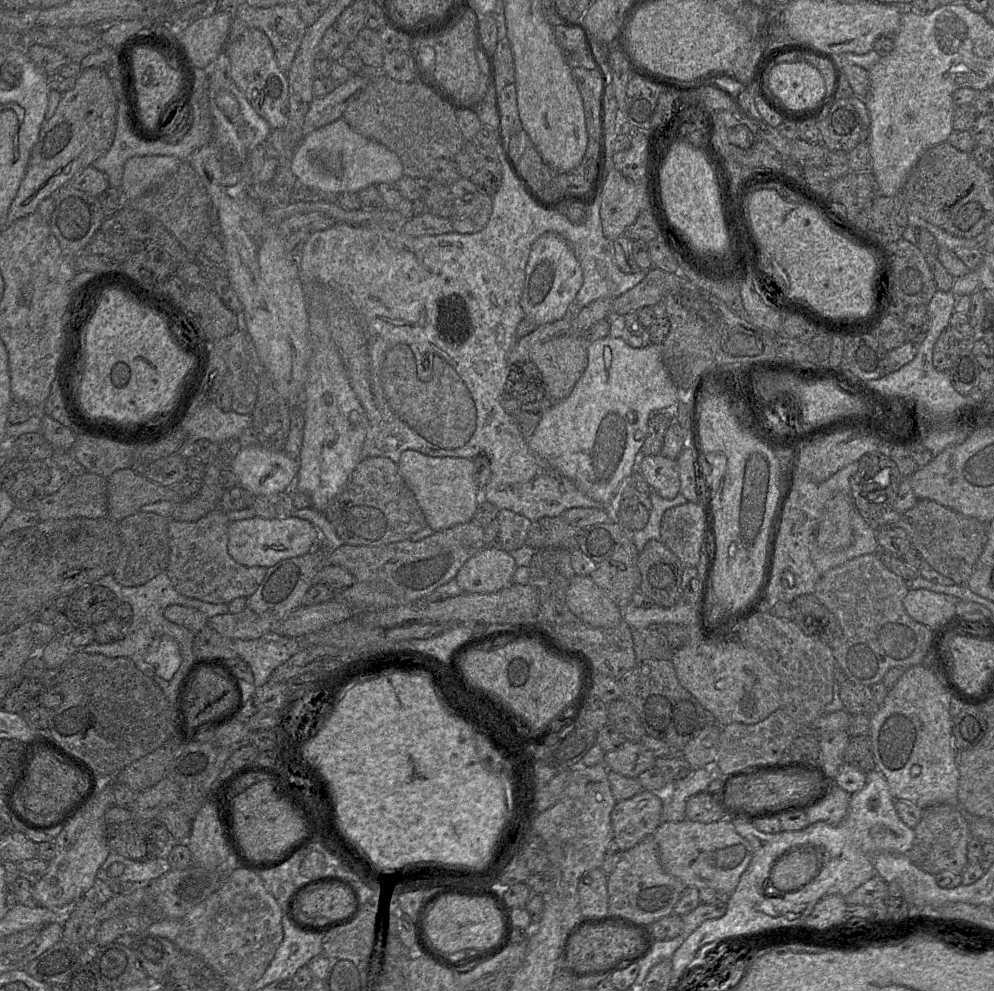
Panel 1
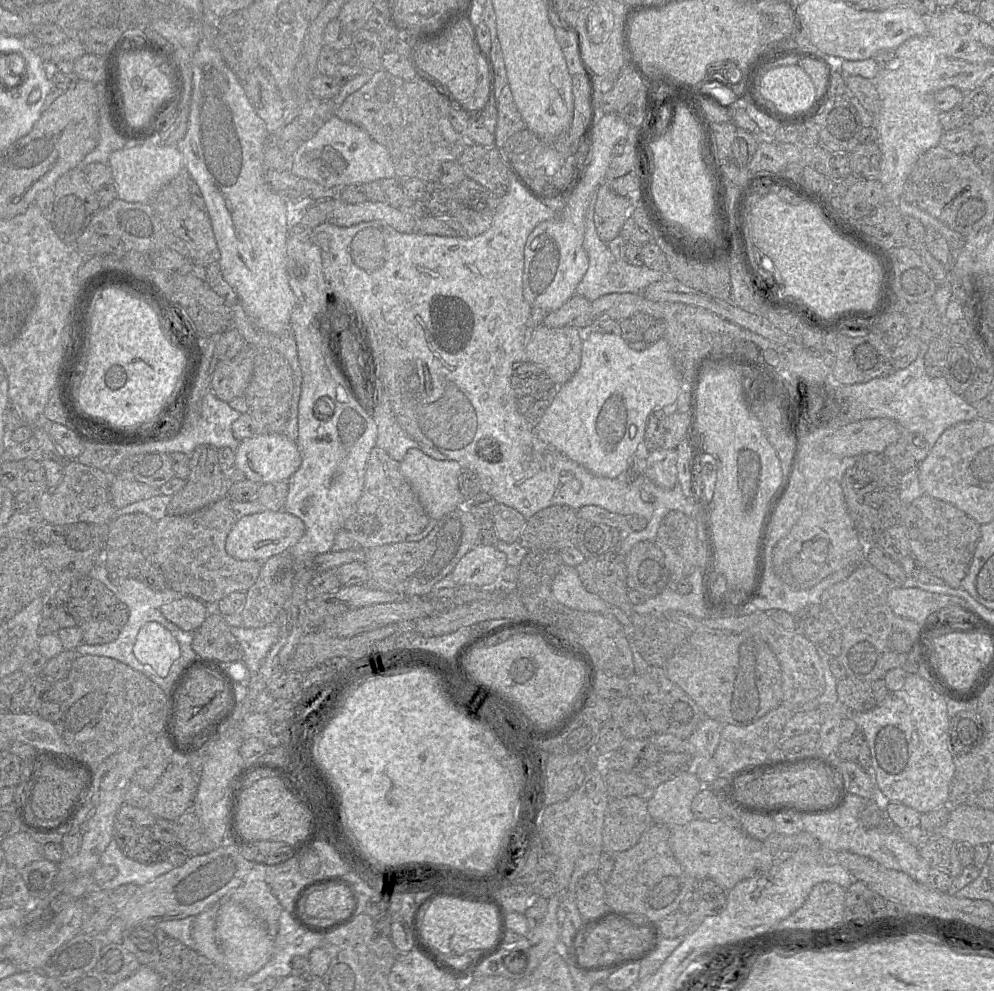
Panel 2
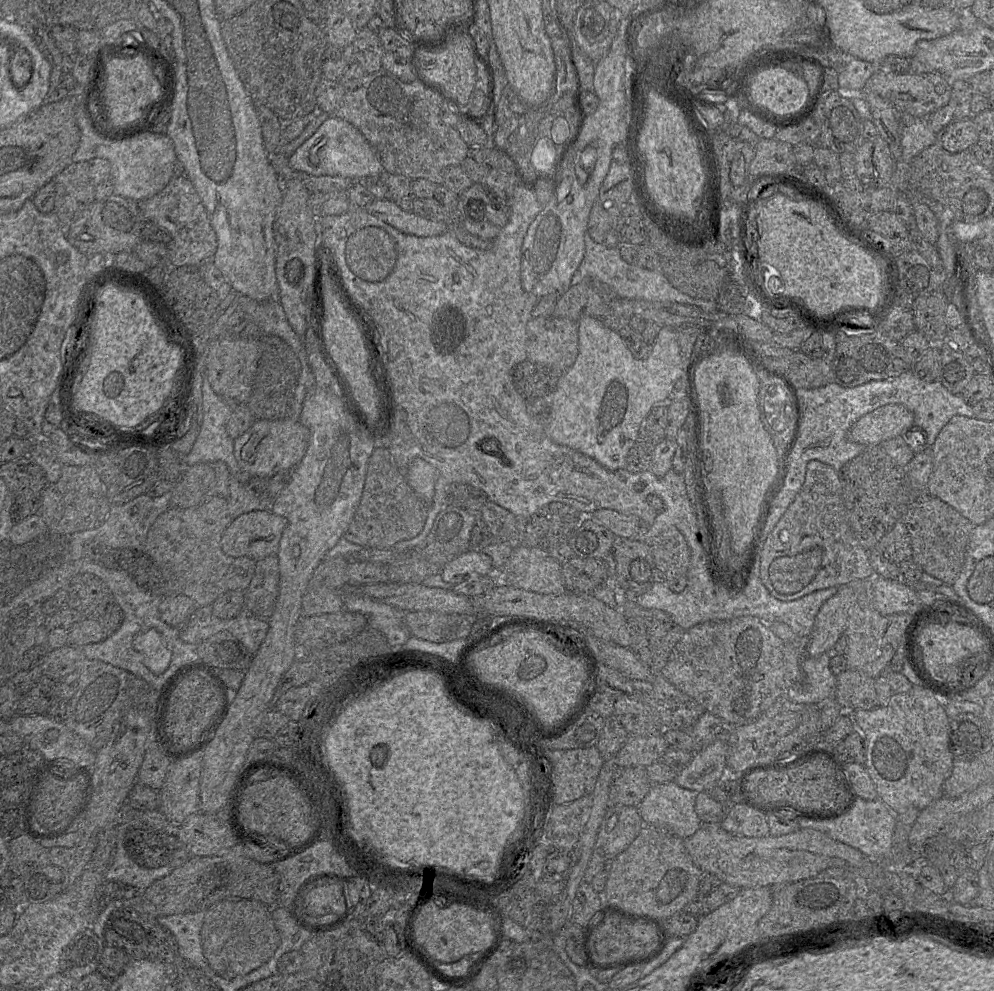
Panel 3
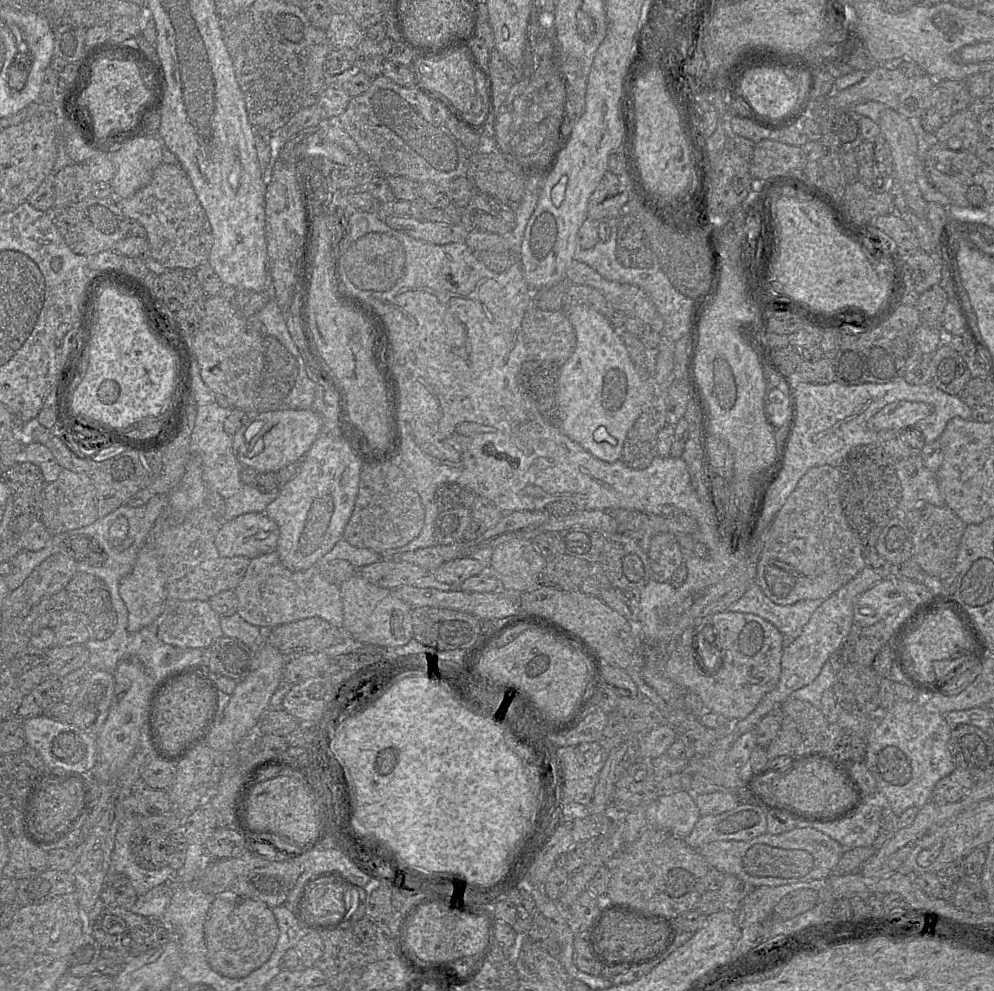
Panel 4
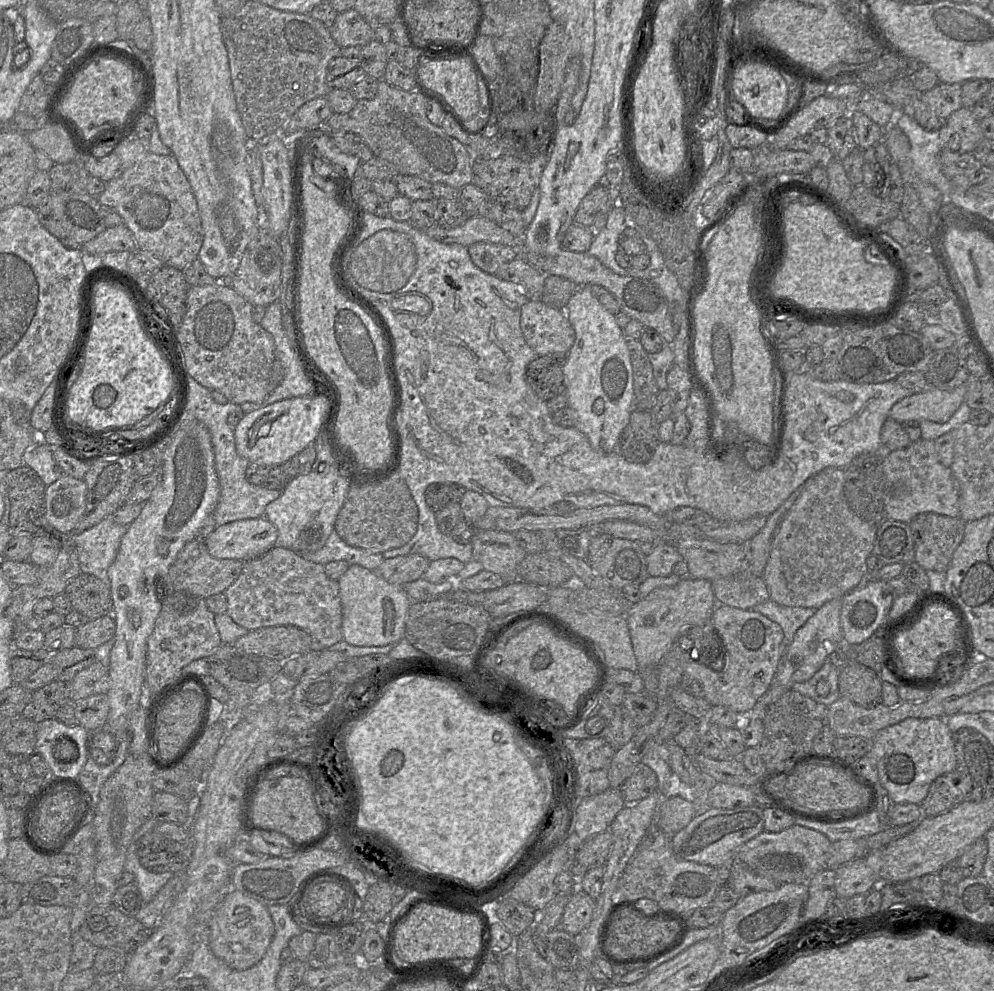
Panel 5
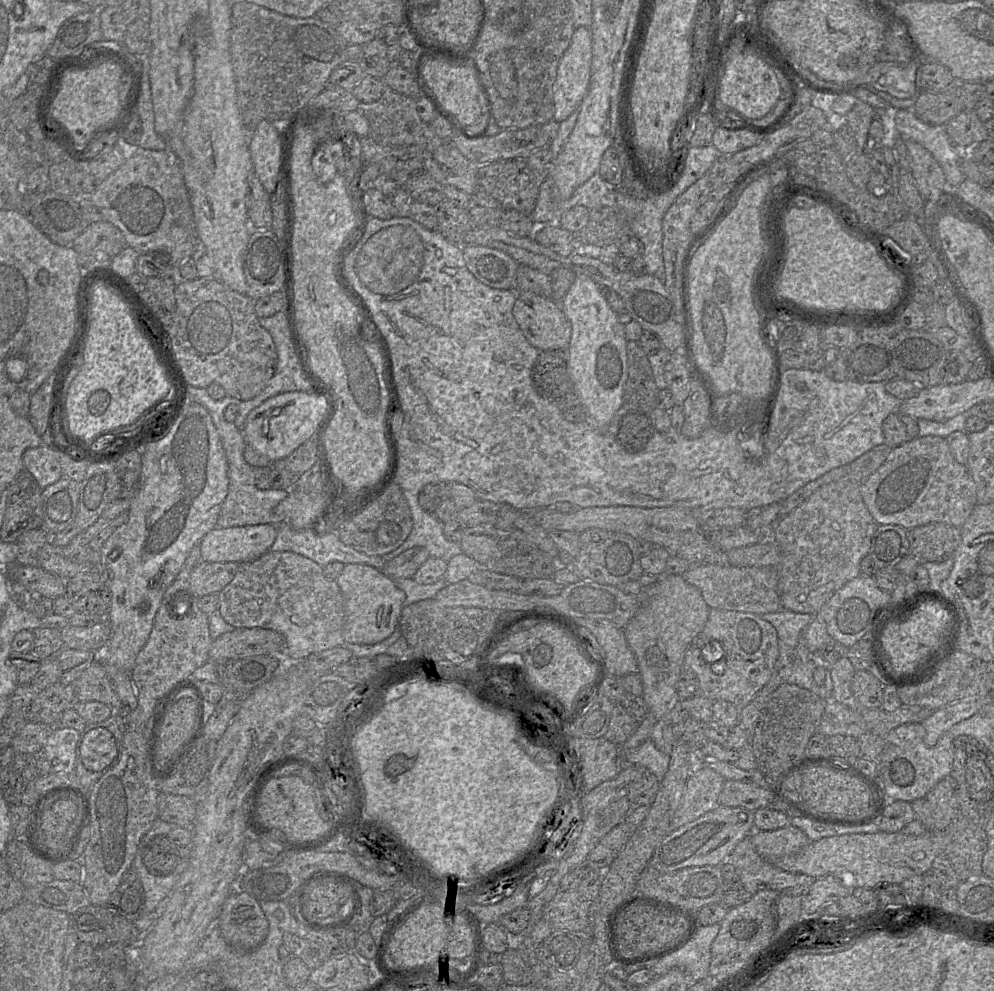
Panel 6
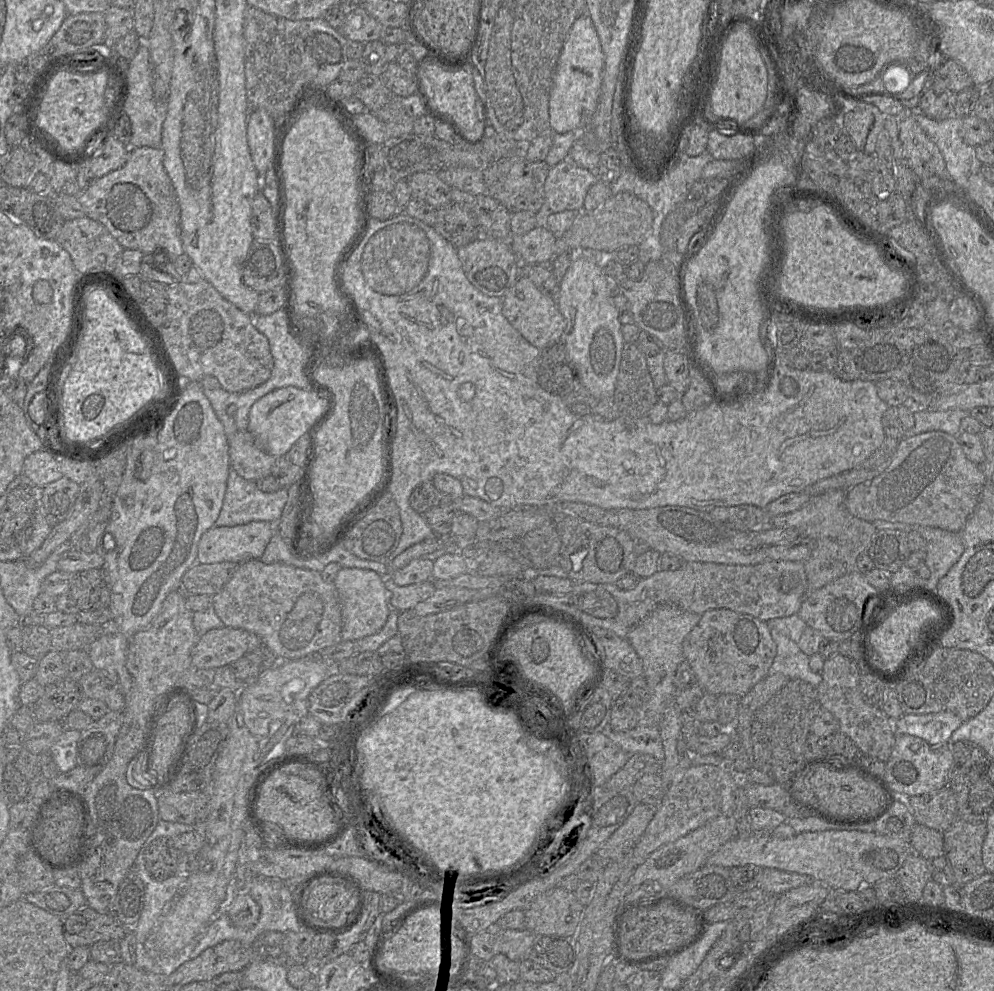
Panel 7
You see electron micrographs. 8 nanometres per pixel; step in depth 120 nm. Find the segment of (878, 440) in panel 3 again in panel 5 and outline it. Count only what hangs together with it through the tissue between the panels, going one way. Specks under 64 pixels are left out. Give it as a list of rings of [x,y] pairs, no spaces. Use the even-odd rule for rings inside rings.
[[[967,385],[953,390],[928,387],[922,392],[913,393],[895,403],[889,411],[889,417],[899,423],[929,420],[943,424],[965,402],[966,392]]]

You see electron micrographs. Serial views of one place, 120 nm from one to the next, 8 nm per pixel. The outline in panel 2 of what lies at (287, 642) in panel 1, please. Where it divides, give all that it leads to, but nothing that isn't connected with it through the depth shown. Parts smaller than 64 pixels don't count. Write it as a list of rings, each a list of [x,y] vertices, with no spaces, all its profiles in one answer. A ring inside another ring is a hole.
[[[274,621],[261,628],[230,627],[231,633],[242,648],[242,661],[255,675],[263,659],[281,635],[282,623]]]

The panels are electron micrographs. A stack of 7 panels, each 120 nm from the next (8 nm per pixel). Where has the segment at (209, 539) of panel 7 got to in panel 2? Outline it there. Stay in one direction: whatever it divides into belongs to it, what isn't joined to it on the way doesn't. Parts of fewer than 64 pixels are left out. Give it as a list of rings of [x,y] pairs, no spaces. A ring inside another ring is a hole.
[[[264,510],[238,519],[226,538],[225,549],[235,559],[263,562],[272,556],[289,551],[304,533],[305,524],[297,516],[284,510]]]

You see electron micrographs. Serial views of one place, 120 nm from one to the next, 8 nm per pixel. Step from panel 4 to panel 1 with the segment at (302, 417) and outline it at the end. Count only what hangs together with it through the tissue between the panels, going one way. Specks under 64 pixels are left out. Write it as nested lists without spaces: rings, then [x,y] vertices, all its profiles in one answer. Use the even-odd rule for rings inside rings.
[[[257,444],[242,447],[232,461],[230,468],[236,474],[239,485],[258,497],[288,490],[298,474],[299,464],[297,459],[289,457],[283,450],[271,450]]]

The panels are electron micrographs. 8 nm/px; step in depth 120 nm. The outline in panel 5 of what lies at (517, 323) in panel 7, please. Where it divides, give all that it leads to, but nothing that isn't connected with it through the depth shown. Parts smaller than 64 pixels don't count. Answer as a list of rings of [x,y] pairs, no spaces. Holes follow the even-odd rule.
[[[528,300],[521,308],[520,328],[526,344],[537,356],[567,355],[575,340],[575,333],[565,312],[544,304],[541,300]]]

